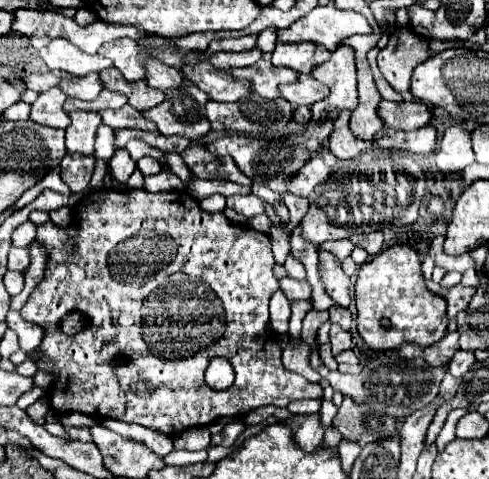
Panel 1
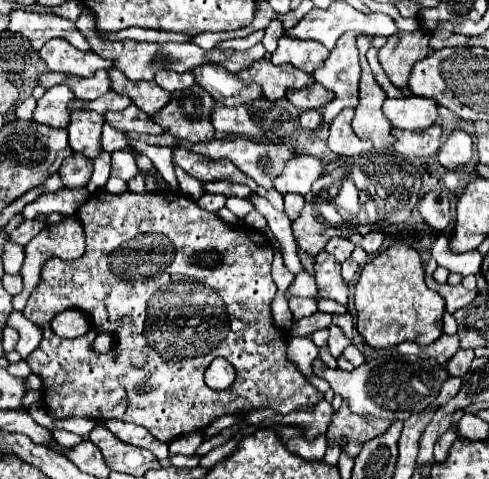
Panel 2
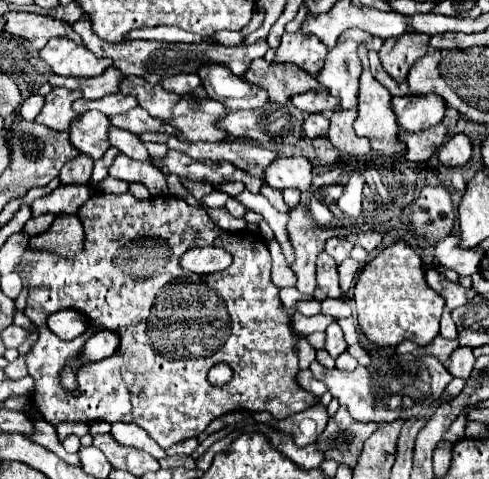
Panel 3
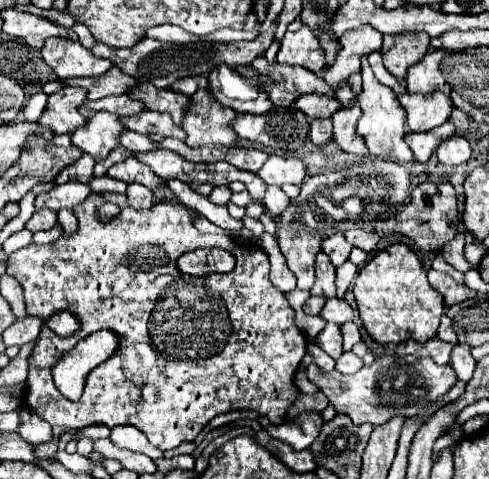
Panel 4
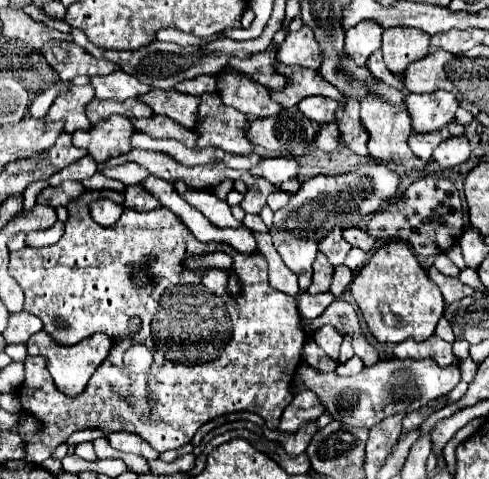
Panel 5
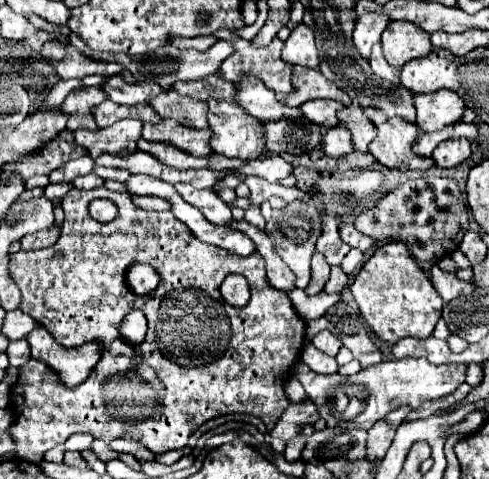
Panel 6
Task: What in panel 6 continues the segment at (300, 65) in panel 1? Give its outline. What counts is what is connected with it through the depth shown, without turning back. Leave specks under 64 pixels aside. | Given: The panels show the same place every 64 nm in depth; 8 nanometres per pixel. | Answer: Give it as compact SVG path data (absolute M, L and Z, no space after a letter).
M304 22L298 24L288 40L284 42L282 50L282 60L288 64L302 64L308 68L318 68L320 58L316 52L316 42L314 42L314 32L308 28Z

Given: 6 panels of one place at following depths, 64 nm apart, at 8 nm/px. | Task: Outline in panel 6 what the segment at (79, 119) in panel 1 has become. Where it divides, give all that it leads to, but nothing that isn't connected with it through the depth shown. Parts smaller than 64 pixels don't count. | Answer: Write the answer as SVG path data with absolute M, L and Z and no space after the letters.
M124 118L104 130L76 130L74 138L76 144L88 150L92 158L110 152L114 156L128 156L136 152L136 142L142 136L142 120Z

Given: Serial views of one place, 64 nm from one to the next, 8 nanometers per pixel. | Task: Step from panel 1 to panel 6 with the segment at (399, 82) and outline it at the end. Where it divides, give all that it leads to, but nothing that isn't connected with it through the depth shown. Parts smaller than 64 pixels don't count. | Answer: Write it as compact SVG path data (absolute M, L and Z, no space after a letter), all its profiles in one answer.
M404 20L390 22L382 34L384 56L390 66L402 68L408 60L428 56L432 52L430 34L416 24L408 24Z

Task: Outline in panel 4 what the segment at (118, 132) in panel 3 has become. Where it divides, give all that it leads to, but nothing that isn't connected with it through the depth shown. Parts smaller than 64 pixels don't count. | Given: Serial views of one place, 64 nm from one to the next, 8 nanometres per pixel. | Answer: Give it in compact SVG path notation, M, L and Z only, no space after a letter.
M130 130L122 134L120 144L126 150L140 150L140 152L148 152L148 150L154 150L154 148L160 146L160 142L154 142L152 138L142 136L142 134L136 134L136 132L130 132Z

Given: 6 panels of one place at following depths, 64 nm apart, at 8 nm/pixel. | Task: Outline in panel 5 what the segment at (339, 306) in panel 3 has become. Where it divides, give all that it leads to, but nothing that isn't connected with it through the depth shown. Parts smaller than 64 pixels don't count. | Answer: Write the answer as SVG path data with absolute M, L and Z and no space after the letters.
M344 300L340 302L332 302L324 314L316 320L310 320L310 328L312 330L318 330L322 328L324 324L330 324L334 326L340 334L348 334L348 332L356 332L354 336L362 336L360 332L360 314Z

